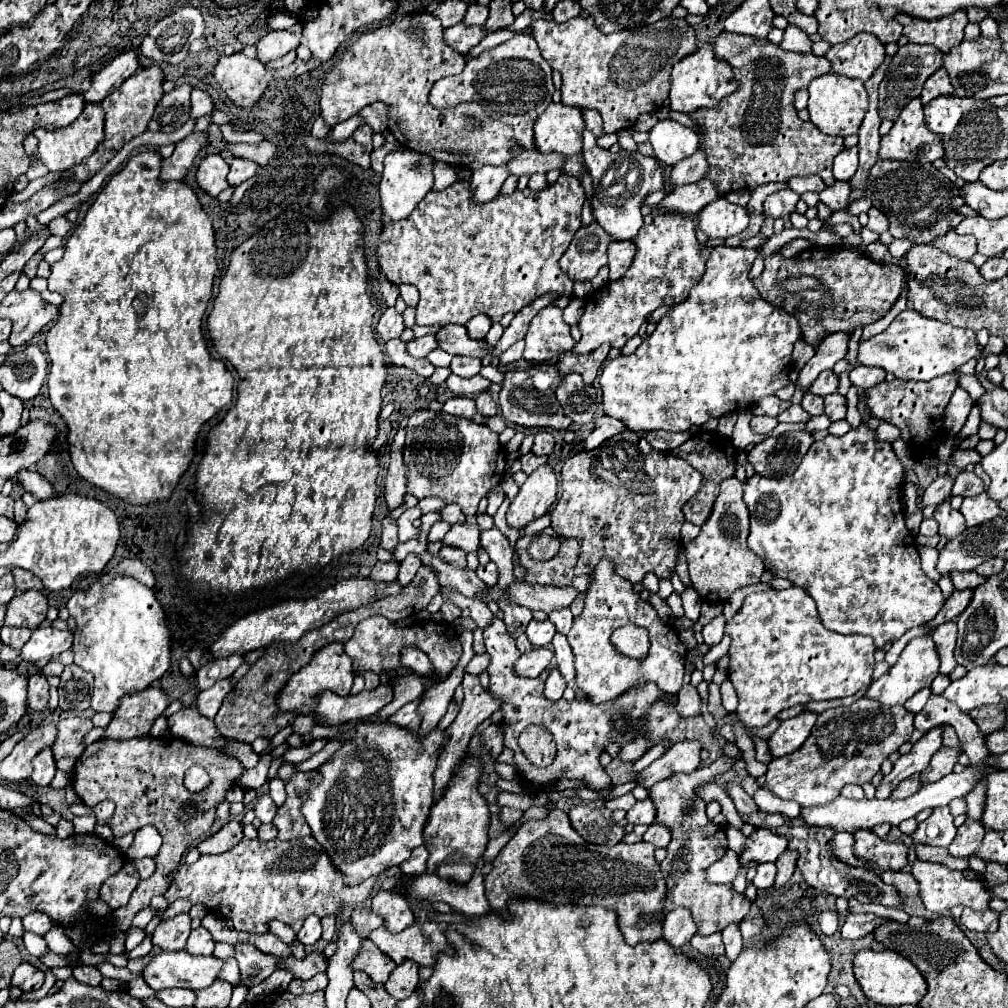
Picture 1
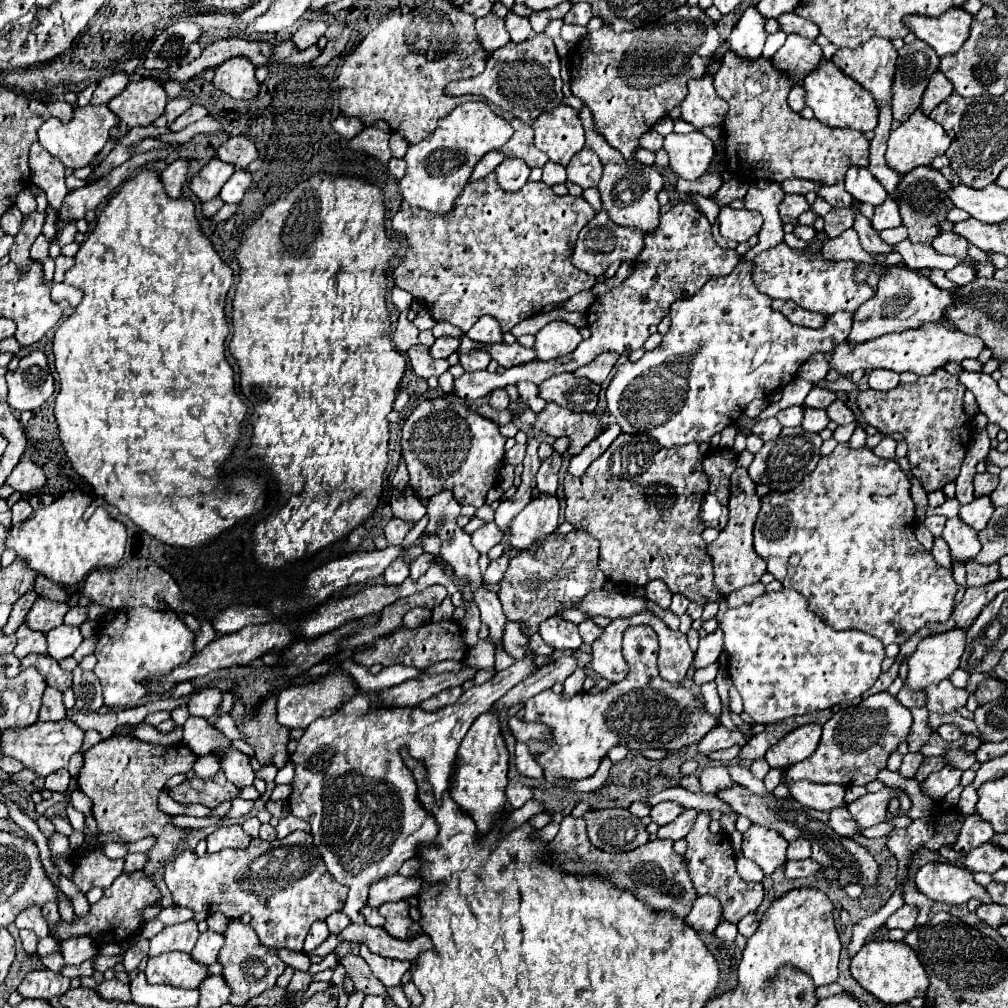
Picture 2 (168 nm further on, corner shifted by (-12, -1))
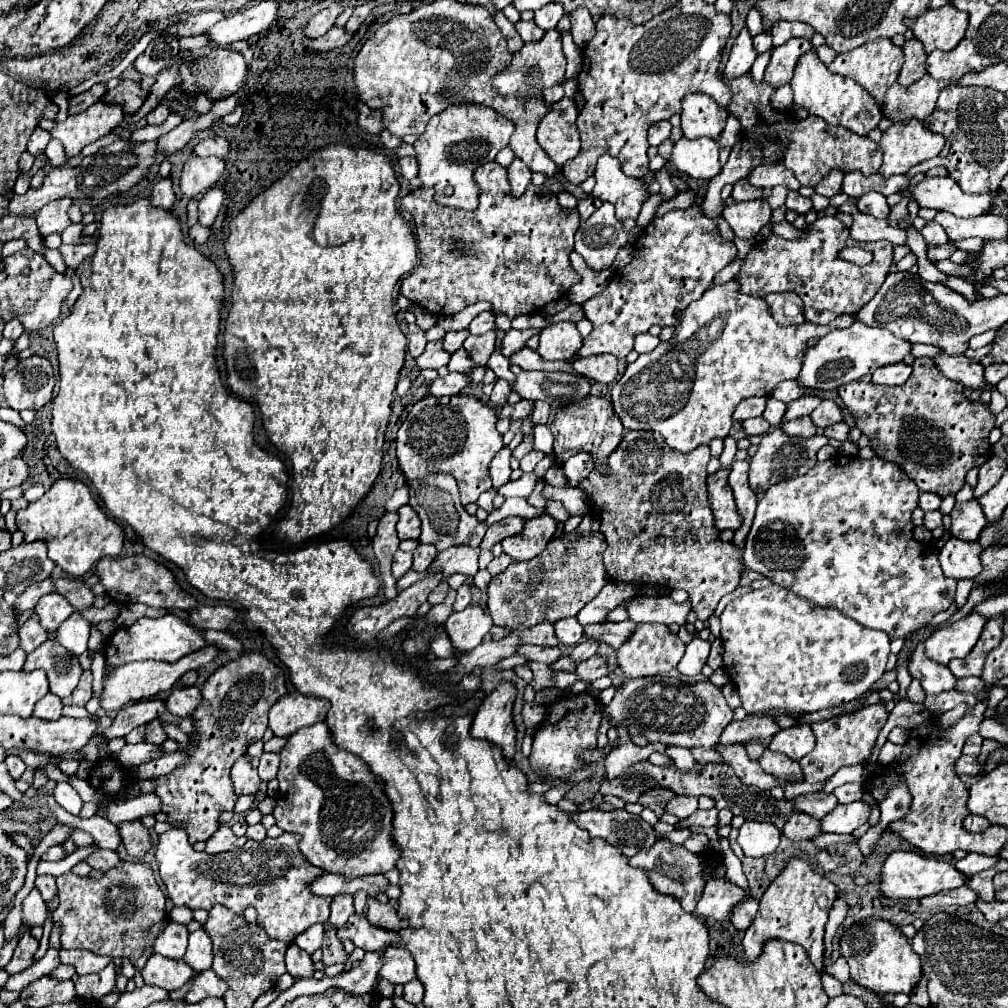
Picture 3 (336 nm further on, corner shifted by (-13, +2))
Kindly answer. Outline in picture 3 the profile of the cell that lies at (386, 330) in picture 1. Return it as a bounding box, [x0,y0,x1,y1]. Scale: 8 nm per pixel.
[408,323,428,359]

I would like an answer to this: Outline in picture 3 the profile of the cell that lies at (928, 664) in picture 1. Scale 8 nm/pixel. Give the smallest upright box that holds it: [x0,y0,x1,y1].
[926,613,988,665]

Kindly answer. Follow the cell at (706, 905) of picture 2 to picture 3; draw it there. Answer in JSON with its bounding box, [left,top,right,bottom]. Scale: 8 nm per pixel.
[696,863,748,921]

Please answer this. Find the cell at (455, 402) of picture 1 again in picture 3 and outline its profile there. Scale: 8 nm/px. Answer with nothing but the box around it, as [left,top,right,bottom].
[500,401,534,419]

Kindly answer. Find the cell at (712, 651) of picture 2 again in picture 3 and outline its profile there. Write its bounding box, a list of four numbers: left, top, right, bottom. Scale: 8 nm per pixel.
[678,637,710,675]

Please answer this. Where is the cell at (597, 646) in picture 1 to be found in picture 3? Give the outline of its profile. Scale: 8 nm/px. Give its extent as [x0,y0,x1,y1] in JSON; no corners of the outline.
[616,623,686,677]

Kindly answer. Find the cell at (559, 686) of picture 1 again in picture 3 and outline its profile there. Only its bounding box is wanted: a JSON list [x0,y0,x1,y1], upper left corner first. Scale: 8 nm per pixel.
[576,655,608,681]

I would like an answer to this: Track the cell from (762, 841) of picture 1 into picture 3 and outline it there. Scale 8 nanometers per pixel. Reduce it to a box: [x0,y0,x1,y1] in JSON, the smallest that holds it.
[738,821,780,857]

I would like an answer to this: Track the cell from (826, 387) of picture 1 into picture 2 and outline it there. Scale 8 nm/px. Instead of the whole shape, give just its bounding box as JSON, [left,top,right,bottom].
[805,386,837,408]

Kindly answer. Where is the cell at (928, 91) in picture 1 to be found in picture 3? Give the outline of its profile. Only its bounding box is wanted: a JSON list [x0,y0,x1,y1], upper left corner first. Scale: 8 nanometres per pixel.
[882,73,940,123]

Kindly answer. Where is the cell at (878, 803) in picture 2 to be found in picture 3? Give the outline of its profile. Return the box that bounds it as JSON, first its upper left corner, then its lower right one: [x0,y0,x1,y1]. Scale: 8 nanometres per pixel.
[820,801,870,833]

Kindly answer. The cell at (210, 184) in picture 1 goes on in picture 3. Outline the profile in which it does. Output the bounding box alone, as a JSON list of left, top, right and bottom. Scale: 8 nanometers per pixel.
[180,155,224,197]

